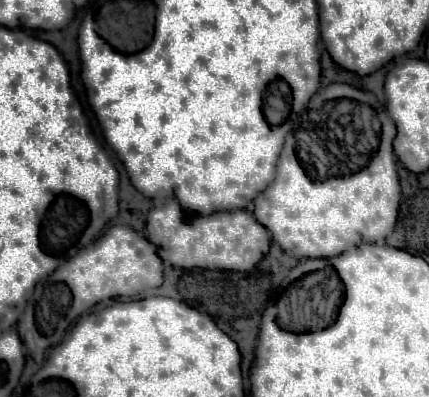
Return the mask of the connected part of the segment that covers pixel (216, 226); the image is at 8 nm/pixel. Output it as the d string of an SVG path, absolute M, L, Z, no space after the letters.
M172 199L160 207L154 207L148 213L146 221L146 239L152 245L158 245L162 251L162 259L168 261L172 267L180 269L218 269L218 271L250 271L258 265L258 261L268 253L270 247L270 233L262 227L252 213L248 211L234 211L234 213L214 213L210 217L186 217L182 215L178 201Z

